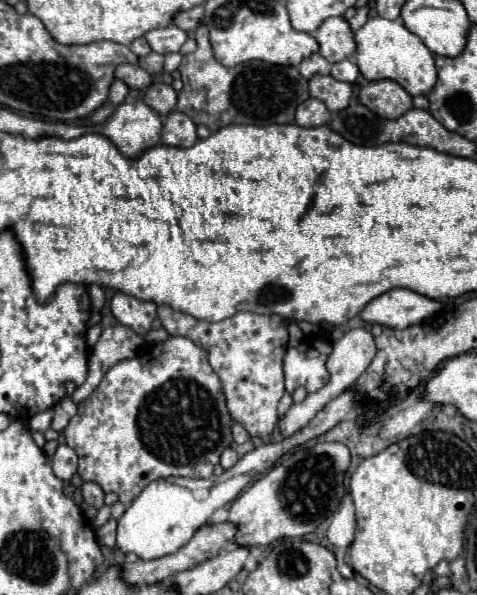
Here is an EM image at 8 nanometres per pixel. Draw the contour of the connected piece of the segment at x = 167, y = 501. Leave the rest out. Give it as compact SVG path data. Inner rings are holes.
M346 390L338 398L328 402L302 430L298 430L290 438L284 438L282 442L268 442L268 444L262 444L262 446L254 448L252 452L242 456L232 468L224 470L218 478L216 476L206 478L206 480L162 478L162 480L150 482L142 490L142 494L132 500L128 510L118 520L116 546L124 554L132 552L142 560L162 558L166 554L172 554L172 552L180 550L196 534L196 530L202 528L210 520L212 512L226 506L228 502L232 502L254 480L254 476L260 476L266 470L270 470L292 448L296 448L296 446L300 446L300 444L304 444L312 438L318 438L318 436L326 434L328 430L332 430L352 410L354 410L354 390Z

